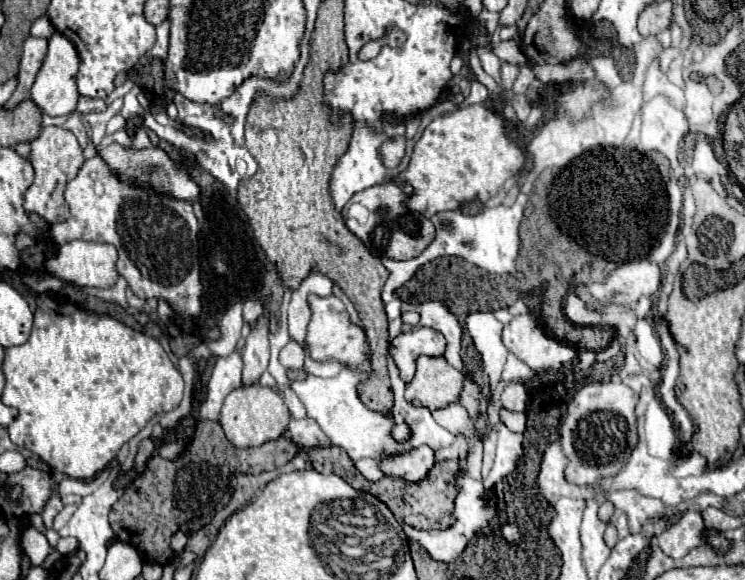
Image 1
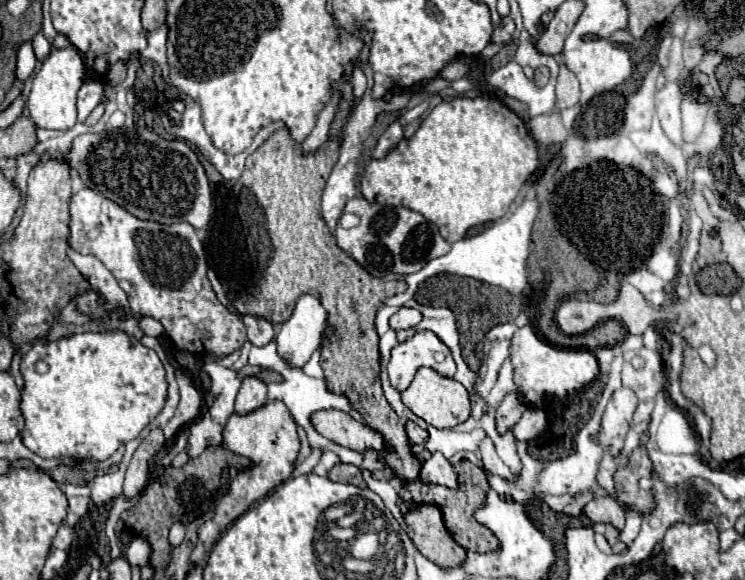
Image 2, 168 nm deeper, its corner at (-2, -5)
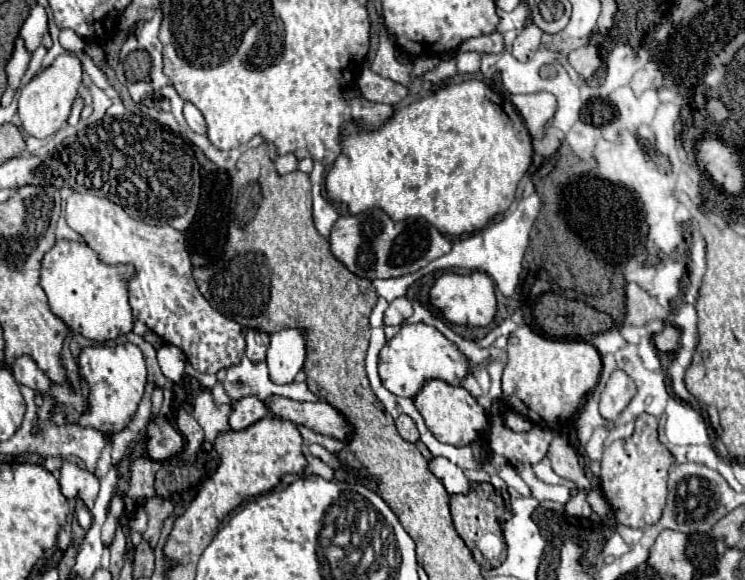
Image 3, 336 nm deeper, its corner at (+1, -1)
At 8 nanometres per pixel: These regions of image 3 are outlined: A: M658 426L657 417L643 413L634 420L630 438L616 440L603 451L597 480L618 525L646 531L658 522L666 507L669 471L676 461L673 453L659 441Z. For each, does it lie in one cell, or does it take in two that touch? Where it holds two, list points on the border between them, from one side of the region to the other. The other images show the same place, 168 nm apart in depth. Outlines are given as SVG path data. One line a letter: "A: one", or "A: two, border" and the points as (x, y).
A: one

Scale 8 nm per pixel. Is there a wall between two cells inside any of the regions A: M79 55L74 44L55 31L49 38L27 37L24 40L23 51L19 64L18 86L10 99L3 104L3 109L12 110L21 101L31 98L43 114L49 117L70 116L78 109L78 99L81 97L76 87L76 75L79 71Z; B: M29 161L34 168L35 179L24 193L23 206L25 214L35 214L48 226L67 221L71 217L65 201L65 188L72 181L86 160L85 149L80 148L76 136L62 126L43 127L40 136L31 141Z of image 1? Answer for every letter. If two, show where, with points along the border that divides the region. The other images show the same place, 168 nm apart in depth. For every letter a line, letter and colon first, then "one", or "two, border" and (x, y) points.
A: two, border (47, 39), (46, 54), (29, 89), (29, 97)
B: one

